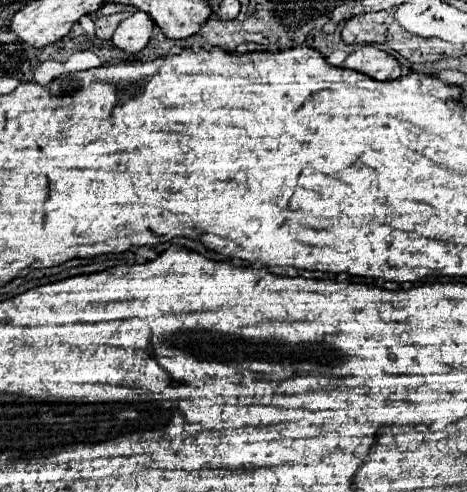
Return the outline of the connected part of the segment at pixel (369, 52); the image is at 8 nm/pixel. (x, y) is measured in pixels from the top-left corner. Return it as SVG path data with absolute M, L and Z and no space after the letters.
M362 46L356 48L342 64L344 68L358 70L374 80L396 80L400 78L400 64L394 56L378 50L376 46Z

